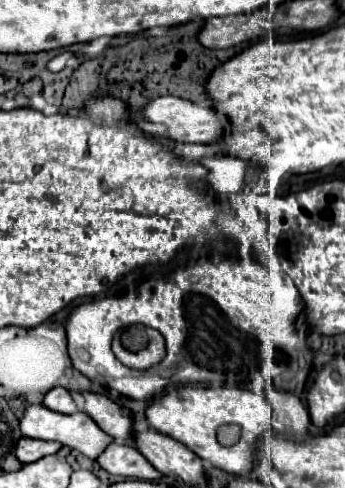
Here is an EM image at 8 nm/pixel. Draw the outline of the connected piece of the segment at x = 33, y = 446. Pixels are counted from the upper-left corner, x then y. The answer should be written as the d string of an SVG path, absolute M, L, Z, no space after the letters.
M20 438L16 444L16 456L22 464L30 464L40 460L42 456L56 454L62 448L60 442L46 442L46 440L34 440L34 438Z

